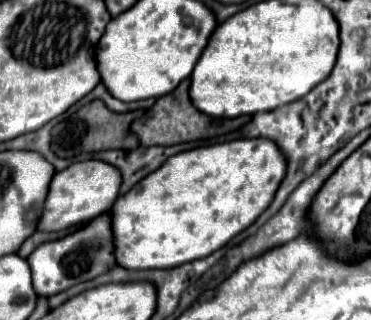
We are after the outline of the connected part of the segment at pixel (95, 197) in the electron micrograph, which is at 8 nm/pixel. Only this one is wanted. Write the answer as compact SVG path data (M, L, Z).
M86 160L86 162L78 162L68 166L62 172L56 172L50 188L48 188L48 196L36 226L36 232L60 232L60 230L68 230L74 228L78 224L84 224L96 216L100 216L102 212L110 210L116 196L118 196L118 188L120 188L120 172L104 162L98 160Z

